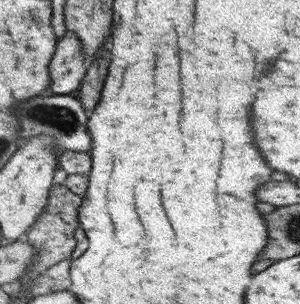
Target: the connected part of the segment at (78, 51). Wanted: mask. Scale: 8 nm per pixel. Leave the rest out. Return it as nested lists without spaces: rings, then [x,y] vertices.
[[[65,30],[65,36],[57,43],[49,64],[50,94],[68,95],[79,89],[87,73],[88,64],[83,56],[83,48],[77,34]]]

